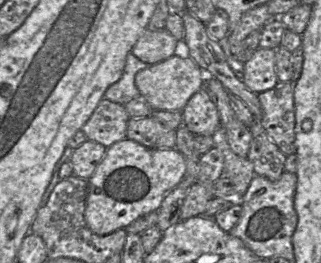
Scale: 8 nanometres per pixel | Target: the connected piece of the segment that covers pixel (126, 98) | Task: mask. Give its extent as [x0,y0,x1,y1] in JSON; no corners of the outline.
[104,52,149,105]

